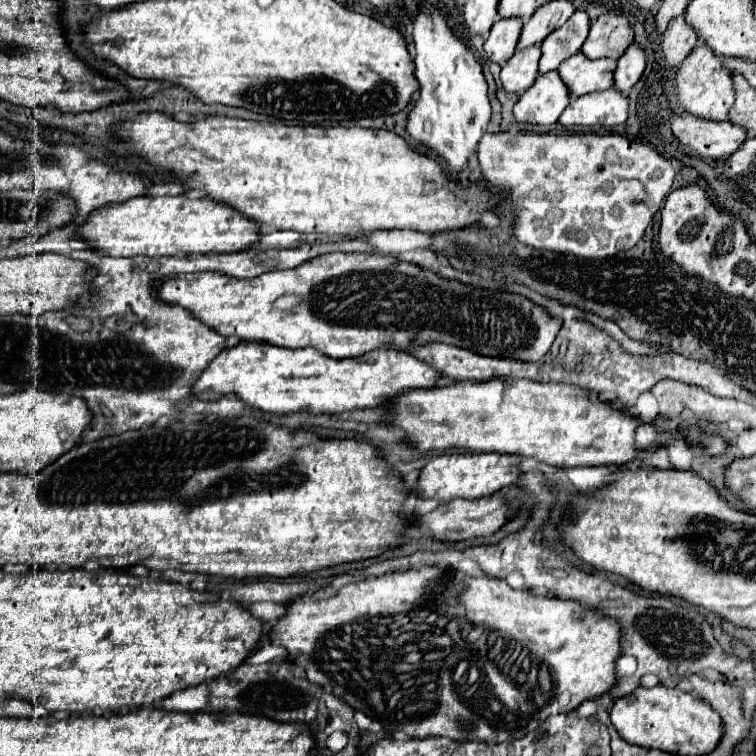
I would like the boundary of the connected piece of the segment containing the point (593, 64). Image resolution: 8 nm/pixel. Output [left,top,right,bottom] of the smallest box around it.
[559,52,617,96]

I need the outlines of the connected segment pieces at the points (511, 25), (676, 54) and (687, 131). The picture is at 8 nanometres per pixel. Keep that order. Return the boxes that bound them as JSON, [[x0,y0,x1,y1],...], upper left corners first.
[[485,18,523,66],[663,16,697,66],[671,112,747,160]]

